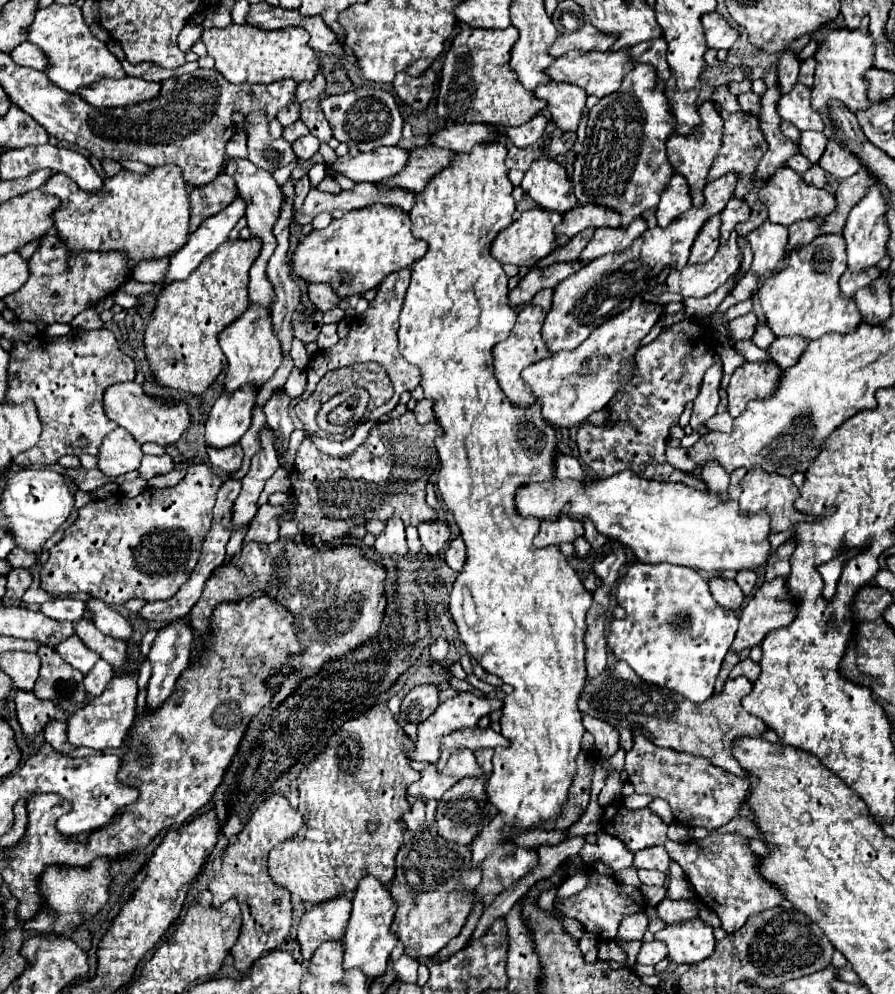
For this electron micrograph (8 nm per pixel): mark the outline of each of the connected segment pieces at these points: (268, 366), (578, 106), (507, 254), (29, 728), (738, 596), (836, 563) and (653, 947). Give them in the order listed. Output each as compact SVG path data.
M250 304L248 310L220 334L220 346L228 358L228 372L226 372L226 380L224 380L226 396L234 394L244 384L254 384L256 388L260 388L274 376L276 368L282 364L280 342L274 336L272 318L268 316L268 310L260 308L260 306Z
M548 82L540 84L534 92L538 98L546 100L546 110L550 112L550 120L562 130L562 132L576 132L582 116L586 114L586 92L578 86L572 84L558 84L558 82Z
M530 208L520 214L518 220L514 220L510 226L506 226L492 242L492 256L502 264L514 264L514 266L528 266L532 268L540 258L548 256L556 248L556 234L554 226L562 222L562 214L550 212L544 208Z
M16 692L16 716L26 736L38 736L44 726L58 716L58 708L48 700L38 700L32 692Z
M714 576L708 580L708 586L710 586L710 592L714 596L714 600L728 608L728 610L738 610L744 602L744 594L742 590L738 588L738 584L734 580L726 580L726 578L720 578L720 576Z
M850 554L840 556L840 558L834 558L834 560L830 560L830 562L826 562L826 564L822 564L822 566L818 568L818 572L822 574L822 580L824 580L824 584L826 584L824 590L822 590L822 594L824 594L826 600L832 600L834 594L836 594L836 584L838 584L840 572L842 572L842 564L846 562L848 556L850 556Z
M652 940L648 944L642 944L636 962L638 964L658 964L662 958L668 956L666 944L662 944L660 940Z

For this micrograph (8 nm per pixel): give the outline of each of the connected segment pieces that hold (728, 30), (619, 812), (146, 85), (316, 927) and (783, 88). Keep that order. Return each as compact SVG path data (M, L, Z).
M718 12L704 14L702 26L704 26L708 48L714 48L714 50L730 50L740 36L738 30L732 28Z
M610 804L602 816L602 830L620 838L630 852L666 842L668 826L648 808L628 810L624 804Z
M126 76L122 80L100 80L90 88L82 88L78 94L96 108L132 106L156 98L160 82L148 82L142 78Z
M338 896L336 900L322 902L304 912L298 926L298 942L302 946L304 960L310 960L322 942L344 938L346 924L350 920L350 908L352 900L348 896Z
M788 50L782 54L780 58L780 64L778 64L778 88L782 94L790 92L798 80L798 68L800 68L800 62L798 58Z

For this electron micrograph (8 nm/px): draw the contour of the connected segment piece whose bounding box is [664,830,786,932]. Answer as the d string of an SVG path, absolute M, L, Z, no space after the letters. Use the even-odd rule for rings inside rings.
M710 830L710 834L698 842L690 840L688 844L664 846L670 858L674 858L686 872L688 882L694 886L702 904L718 914L726 932L742 928L752 914L780 906L786 900L786 894L760 874L762 858L750 850L748 838L742 834L718 834L716 830Z

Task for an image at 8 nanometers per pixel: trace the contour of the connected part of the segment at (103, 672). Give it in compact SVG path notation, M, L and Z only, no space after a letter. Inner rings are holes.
M98 660L96 666L86 674L84 678L84 686L86 686L86 692L90 696L98 696L106 690L108 682L114 678L114 670L110 664L106 664L106 660Z

